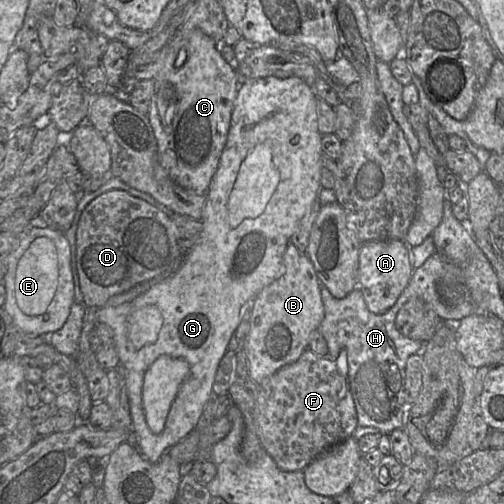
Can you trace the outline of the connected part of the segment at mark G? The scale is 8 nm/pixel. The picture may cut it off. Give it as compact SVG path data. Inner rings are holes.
M269 76L266 78L250 79L245 83L241 84L238 88L237 96L233 105L227 141L221 154L216 173L214 174L209 189L206 193L206 202L204 205L202 218L200 219L203 224L203 229L199 239L194 244L194 246L189 251L187 251L180 267L170 278L160 284L151 287L149 290L134 299L132 302L124 303L116 307L104 305L104 307L101 307L96 311L96 325L97 322L103 322L109 325L114 332L114 347L118 352L120 365L123 365L127 370L127 390L130 405L130 414L132 419L132 430L137 436L137 447L139 451L148 461L152 463L158 462L162 455L166 453L166 451L170 447L185 438L191 431L196 428L198 421L202 416L203 409L210 395L213 393L213 384L215 381L218 366L222 357L228 350L228 343L230 341L230 338L236 332L236 329L240 323L240 319L242 318L242 313L261 290L263 290L277 278L282 276L284 266L284 254L287 246L291 243L291 238L297 230L301 220L310 210L312 204L318 197L318 193L322 188L320 160L323 152L321 146L322 134L318 129L316 98L317 97L313 88L307 85L301 78L295 76L284 79ZM261 143L265 143L271 148L274 168L279 175L279 184L271 199L269 200L264 212L260 216L254 219L245 219L236 228L231 228L229 225L229 217L227 213L229 193L237 179L241 163L246 158L249 151L252 150L257 144ZM147 305L154 305L159 308L163 316L163 324L155 343L145 346L143 348L135 348L129 341L129 315L132 311Z

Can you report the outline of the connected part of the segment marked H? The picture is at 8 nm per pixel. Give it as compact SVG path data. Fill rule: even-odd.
M320 282L320 291L325 308L325 316L318 329L323 335L328 346L328 356L337 360L340 351L345 349L348 363L348 383L352 394L359 426L377 428L381 434L389 435L393 430L404 428L407 422L405 402L405 367L409 356L421 353L426 343L413 340L402 335L395 326L395 318L402 307L396 305L384 314L374 314L369 311L363 294L355 288L343 299L336 299L329 290Z

